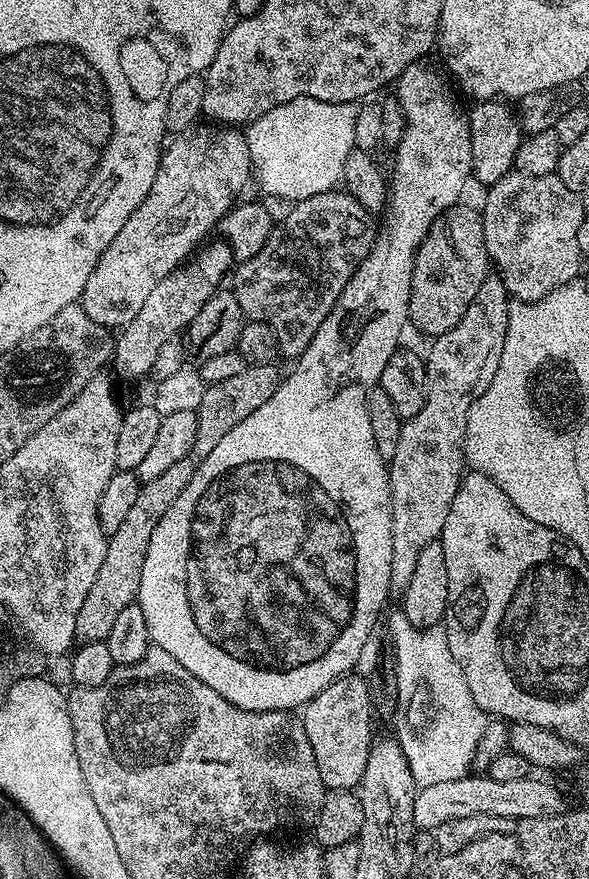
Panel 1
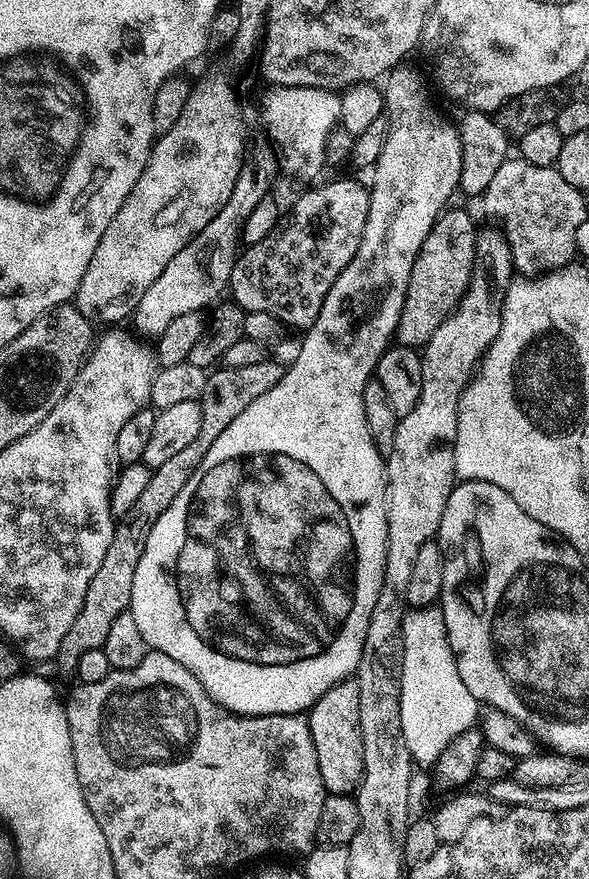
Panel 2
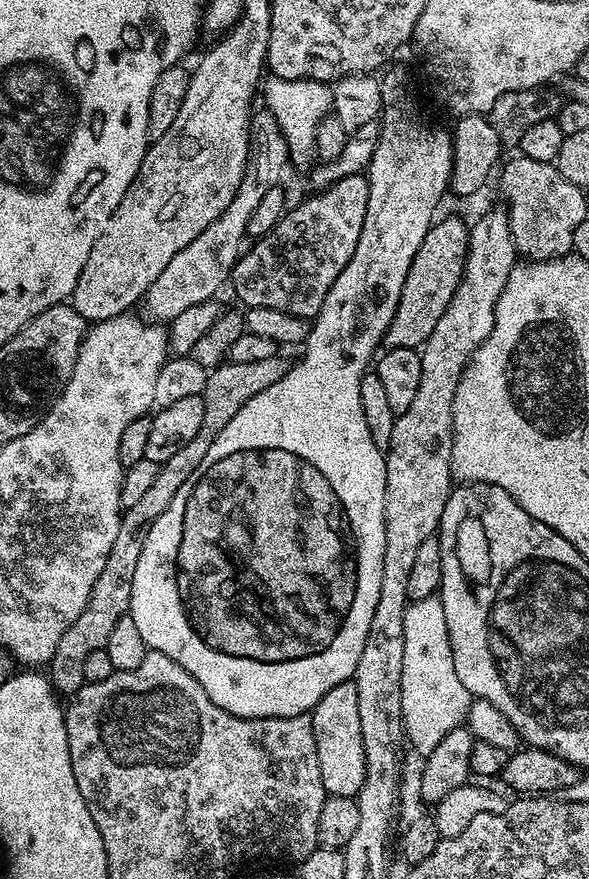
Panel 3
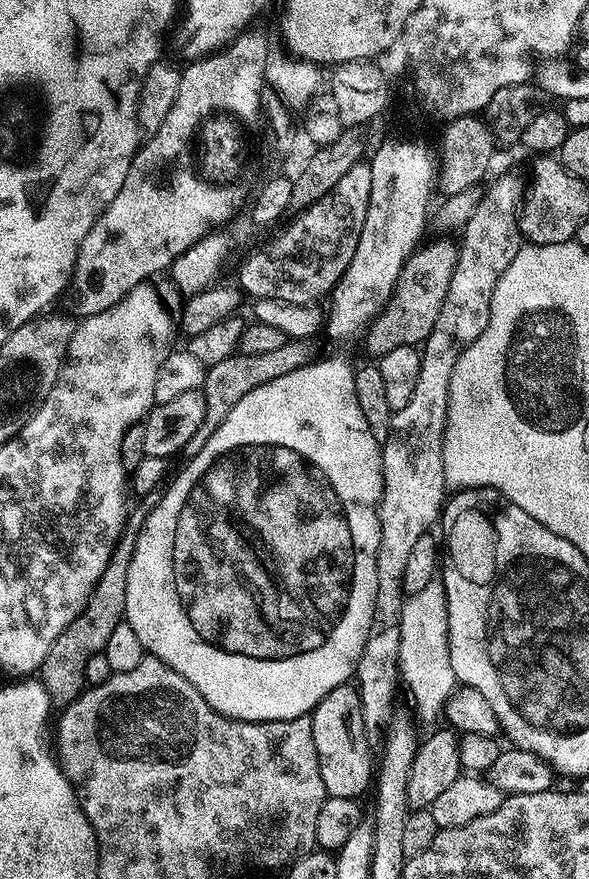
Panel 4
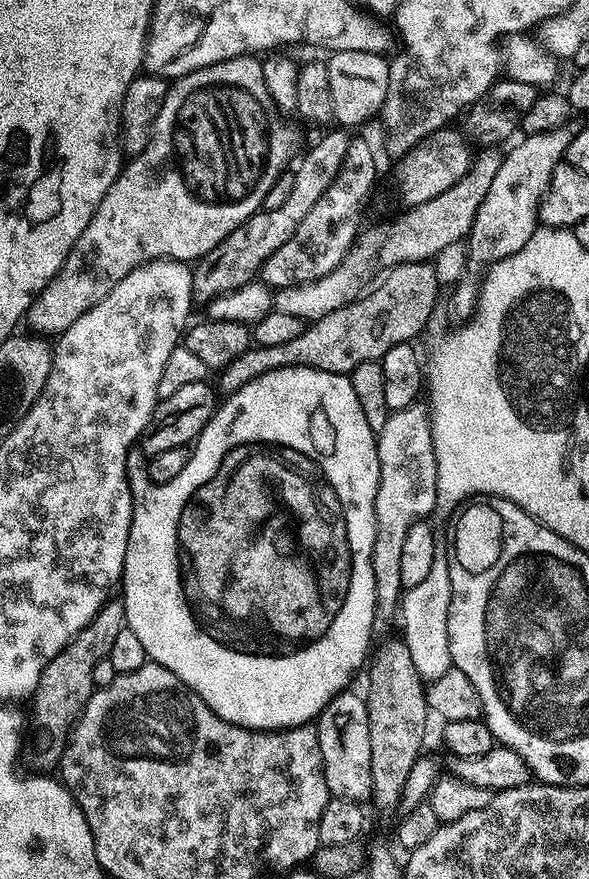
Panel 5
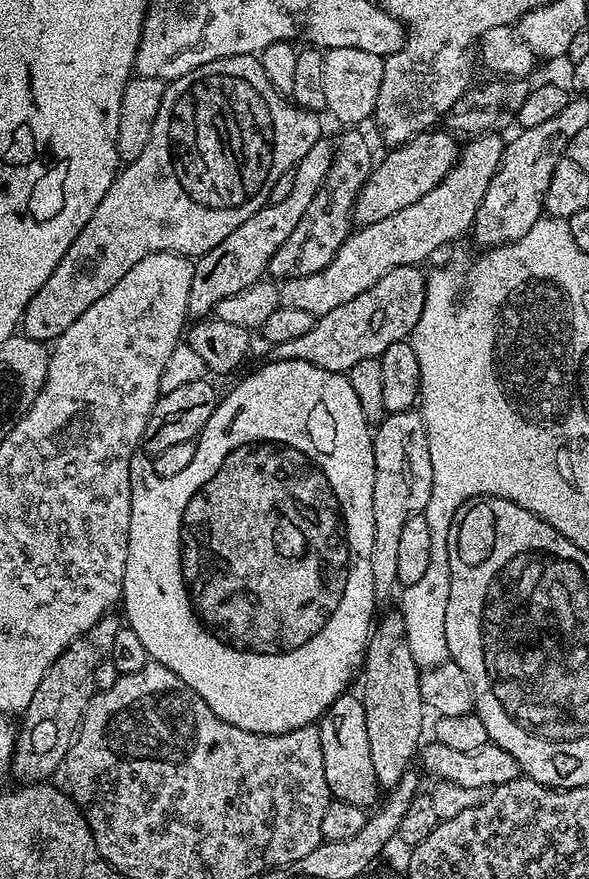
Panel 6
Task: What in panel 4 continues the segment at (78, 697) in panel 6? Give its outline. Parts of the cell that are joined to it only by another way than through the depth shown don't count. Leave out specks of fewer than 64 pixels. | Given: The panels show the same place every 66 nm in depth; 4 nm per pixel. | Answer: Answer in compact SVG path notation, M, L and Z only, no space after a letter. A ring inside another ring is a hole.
M125 531L119 543L116 544L115 551L112 552L112 561L108 563L102 578L98 580L92 591L92 599L80 611L78 618L74 618L74 622L70 622L70 626L66 626L66 630L58 634L54 646L50 646L50 654L46 654L42 662L38 679L48 691L49 701L53 705L67 706L80 697L80 693L86 688L84 679L86 664L90 662L90 658L94 658L94 654L103 652L110 634L114 631L114 626L125 623L126 578L128 577L128 563L134 554L135 545L136 532Z

